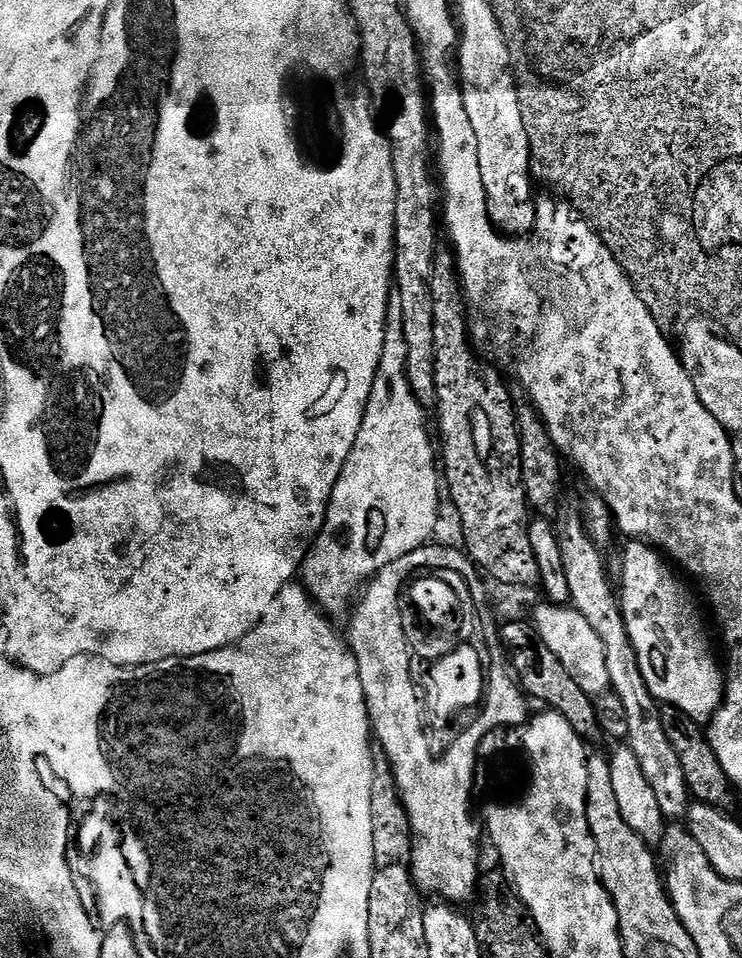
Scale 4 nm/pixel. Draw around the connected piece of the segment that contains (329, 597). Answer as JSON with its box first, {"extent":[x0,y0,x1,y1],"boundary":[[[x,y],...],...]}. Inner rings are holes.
{"extent":[302,334,442,617],"boundary":[[[389,334],[382,346],[378,374],[370,390],[358,438],[354,438],[353,449],[345,459],[341,476],[334,486],[324,525],[317,533],[316,541],[302,565],[303,591],[307,595],[309,592],[329,617],[342,615],[348,603],[355,596],[357,599],[361,589],[384,567],[427,545],[432,540],[432,531],[439,520],[442,476],[438,471],[438,452],[433,437],[432,440],[428,437],[428,428],[424,425],[425,405],[417,400],[407,381],[406,356],[406,338],[401,334]]]}

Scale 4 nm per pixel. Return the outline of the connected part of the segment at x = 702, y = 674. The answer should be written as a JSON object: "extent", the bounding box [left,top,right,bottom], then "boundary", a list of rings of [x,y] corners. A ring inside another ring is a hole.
{"extent":[618,540,726,725],"boundary":[[[633,540],[625,545],[624,573],[620,576],[620,586],[618,582],[618,599],[624,612],[630,642],[636,651],[638,666],[642,670],[642,678],[646,678],[650,694],[661,705],[677,708],[694,723],[707,725],[724,700],[726,676],[722,671],[721,661],[719,664],[712,657],[712,648],[708,645],[707,634],[704,633],[704,620],[700,617],[687,586],[679,580],[681,577],[673,571],[669,561],[657,549],[643,540]]]}

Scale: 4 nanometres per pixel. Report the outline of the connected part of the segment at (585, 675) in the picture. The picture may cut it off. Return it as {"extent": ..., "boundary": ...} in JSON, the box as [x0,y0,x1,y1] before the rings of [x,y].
{"extent":[532,602,611,698],"boundary":[[[551,602],[539,603],[532,612],[532,625],[540,641],[560,660],[574,683],[588,696],[597,698],[611,689],[602,638],[598,637],[591,629],[590,622],[583,618],[582,614],[578,614],[576,609]]]}

